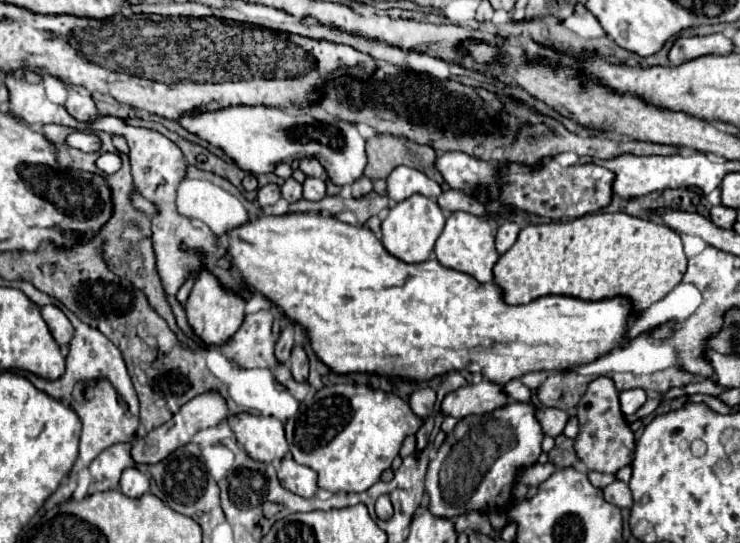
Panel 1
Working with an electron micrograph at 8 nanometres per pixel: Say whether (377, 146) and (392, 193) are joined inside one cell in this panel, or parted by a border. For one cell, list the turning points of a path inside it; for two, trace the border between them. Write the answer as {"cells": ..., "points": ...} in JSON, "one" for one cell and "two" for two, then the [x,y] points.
{"cells":"two","points":[[386,180],[395,167],[404,165],[426,173],[429,179],[436,181],[442,186]]}

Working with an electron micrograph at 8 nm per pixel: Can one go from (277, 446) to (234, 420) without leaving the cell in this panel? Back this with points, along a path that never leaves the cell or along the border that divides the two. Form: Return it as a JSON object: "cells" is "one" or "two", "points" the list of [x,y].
{"cells":"one","points":[[254,438]]}

